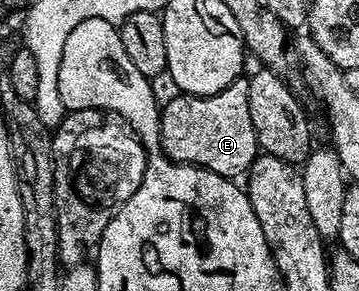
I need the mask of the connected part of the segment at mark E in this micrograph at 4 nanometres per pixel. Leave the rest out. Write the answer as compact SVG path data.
M249 78L234 79L218 95L175 93L161 107L159 146L175 163L203 167L232 181L246 176L255 156L260 154L253 121L249 121Z

